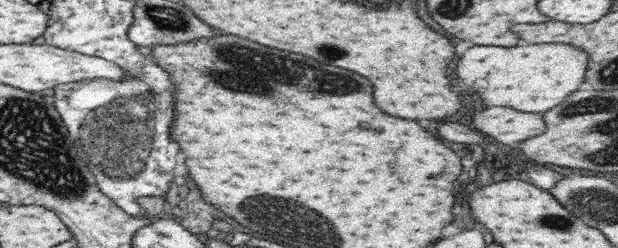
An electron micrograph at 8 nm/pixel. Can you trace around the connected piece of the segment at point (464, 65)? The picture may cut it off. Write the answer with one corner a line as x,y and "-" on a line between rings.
527,44
513,48
473,46
457,64
457,74
487,106
509,106
521,112
543,113
579,90
589,56
569,44

